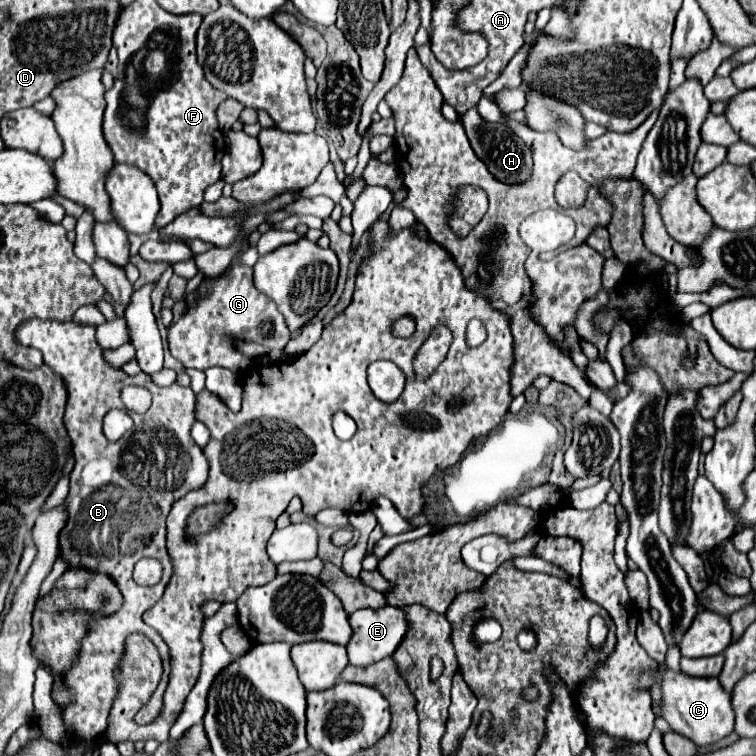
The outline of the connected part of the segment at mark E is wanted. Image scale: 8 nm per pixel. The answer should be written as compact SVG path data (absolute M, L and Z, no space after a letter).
M382 606L376 610L362 608L354 614L350 614L350 626L354 630L354 636L346 648L348 648L350 664L354 664L354 666L368 666L368 664L374 664L386 656L392 656L410 628L404 610L394 608L394 606Z

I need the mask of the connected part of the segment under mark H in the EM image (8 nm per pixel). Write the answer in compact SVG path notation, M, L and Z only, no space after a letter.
M472 108L470 112L466 112L462 116L462 126L466 130L466 136L472 144L472 150L476 152L476 156L490 168L490 174L508 184L508 186L514 186L514 184L522 184L522 182L528 182L530 180L530 174L532 174L532 150L506 126L506 124L490 124L490 122L484 122L476 108Z

